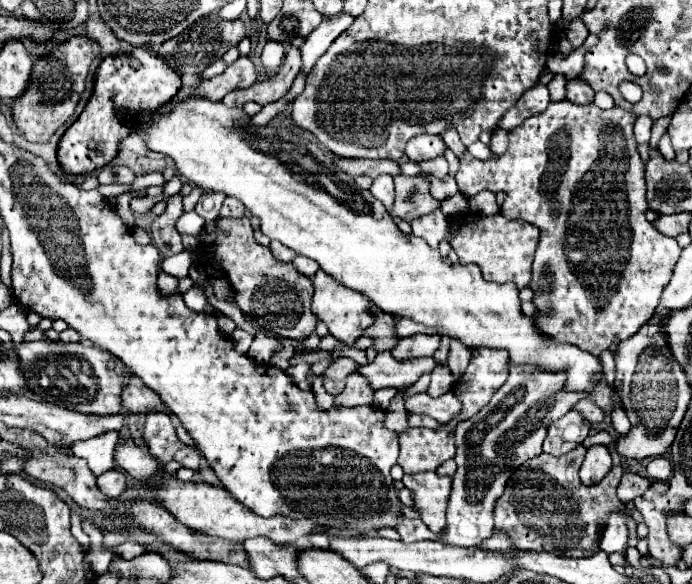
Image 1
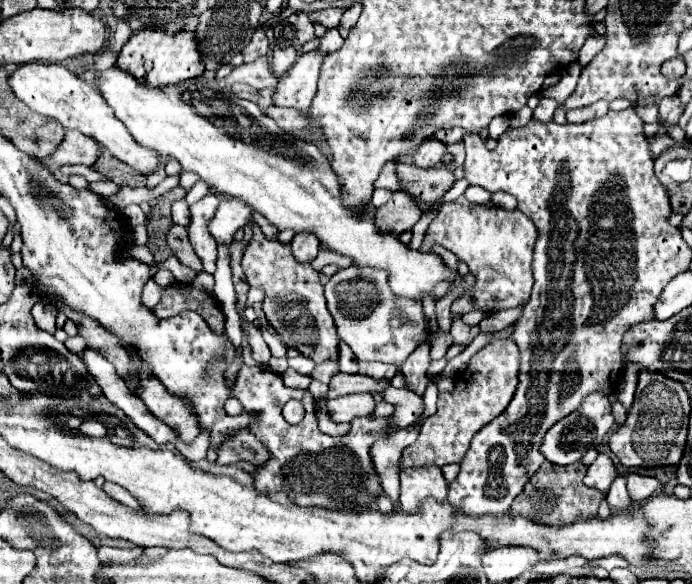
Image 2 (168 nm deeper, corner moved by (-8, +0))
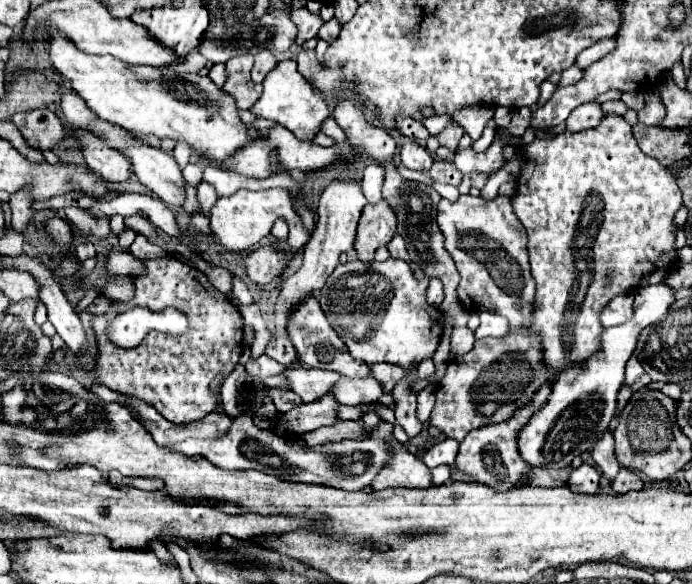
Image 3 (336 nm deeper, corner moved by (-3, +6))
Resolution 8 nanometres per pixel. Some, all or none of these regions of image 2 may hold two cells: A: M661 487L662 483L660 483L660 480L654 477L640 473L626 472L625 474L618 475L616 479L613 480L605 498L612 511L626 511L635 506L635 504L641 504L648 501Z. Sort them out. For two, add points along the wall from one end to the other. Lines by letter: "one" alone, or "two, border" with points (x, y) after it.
A: two, border (626, 473), (626, 490), (629, 497), (636, 503)

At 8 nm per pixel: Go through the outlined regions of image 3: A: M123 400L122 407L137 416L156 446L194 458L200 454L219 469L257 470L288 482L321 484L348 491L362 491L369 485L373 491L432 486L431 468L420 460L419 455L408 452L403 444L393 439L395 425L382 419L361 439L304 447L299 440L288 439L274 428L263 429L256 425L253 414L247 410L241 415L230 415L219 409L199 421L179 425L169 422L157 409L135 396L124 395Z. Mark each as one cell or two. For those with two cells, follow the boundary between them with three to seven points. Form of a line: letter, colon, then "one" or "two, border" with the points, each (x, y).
A: two, border (393, 439), (391, 441), (393, 447), (391, 461), (370, 482), (370, 485)

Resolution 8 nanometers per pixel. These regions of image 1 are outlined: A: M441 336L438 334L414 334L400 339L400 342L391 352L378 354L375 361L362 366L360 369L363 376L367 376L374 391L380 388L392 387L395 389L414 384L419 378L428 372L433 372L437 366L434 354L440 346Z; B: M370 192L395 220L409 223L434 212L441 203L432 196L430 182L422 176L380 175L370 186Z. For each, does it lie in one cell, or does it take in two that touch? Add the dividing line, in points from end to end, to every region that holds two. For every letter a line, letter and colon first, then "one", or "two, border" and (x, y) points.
A: two, border (391, 352), (397, 359), (423, 355), (431, 356)
B: two, border (393, 176), (394, 198), (390, 210)

